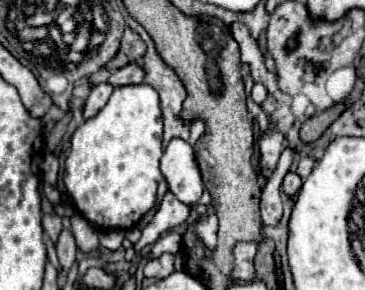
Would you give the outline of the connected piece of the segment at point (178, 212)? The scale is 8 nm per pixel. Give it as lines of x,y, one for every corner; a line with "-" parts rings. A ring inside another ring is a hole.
168,191
164,195
164,199
162,199
162,203
160,203
160,207
156,211
156,215
152,217
152,221
142,229
140,240
134,244
135,251
139,252
142,247
152,245
164,231
168,231
168,229
172,229
176,225
182,225
188,219
190,209
192,209
190,205
178,201
176,195

